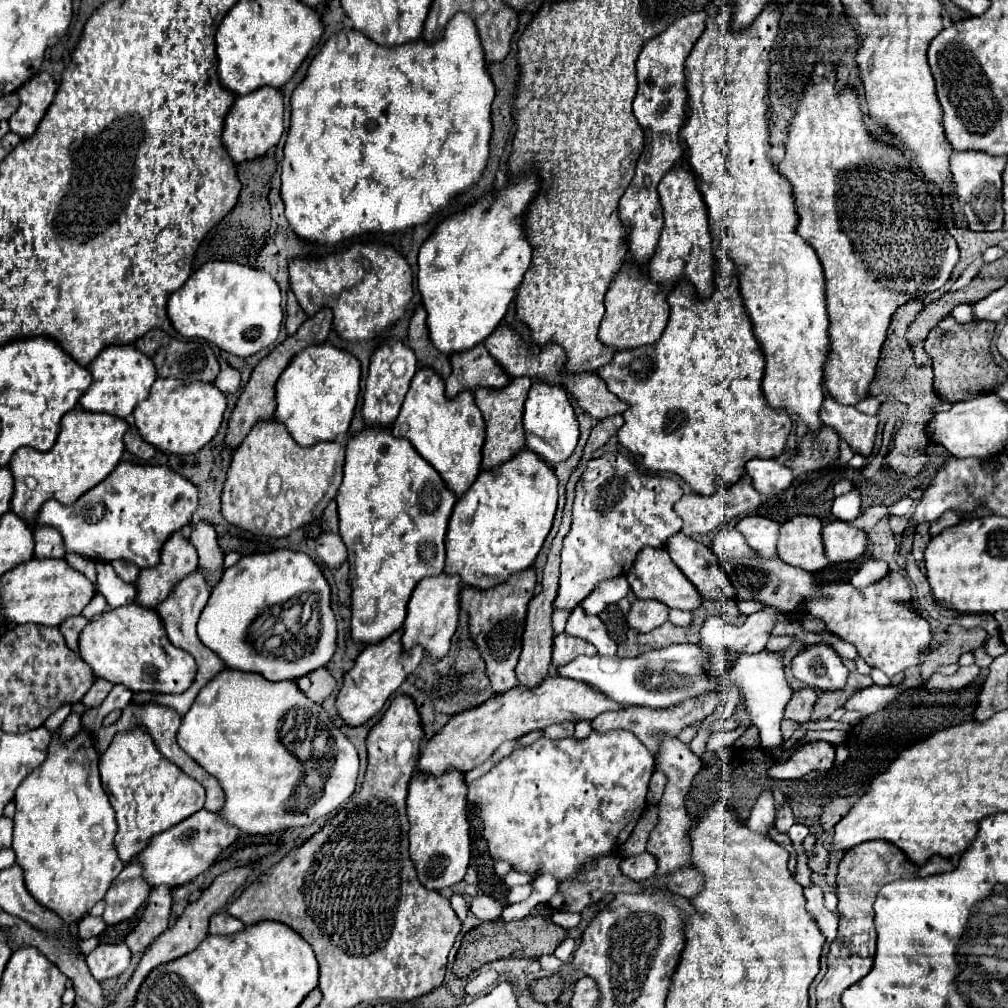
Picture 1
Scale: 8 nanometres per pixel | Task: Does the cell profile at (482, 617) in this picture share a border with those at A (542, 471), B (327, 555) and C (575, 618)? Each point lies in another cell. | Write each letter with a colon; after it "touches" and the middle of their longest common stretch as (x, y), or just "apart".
A: touches (498, 583)
B: apart
C: apart

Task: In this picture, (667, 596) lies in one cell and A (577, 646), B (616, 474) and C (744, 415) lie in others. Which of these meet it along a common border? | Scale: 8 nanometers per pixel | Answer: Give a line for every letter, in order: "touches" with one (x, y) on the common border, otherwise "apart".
A: apart
B: touches (639, 552)
C: apart

